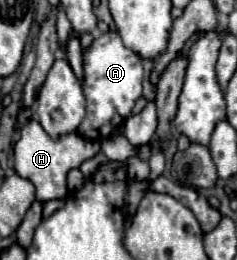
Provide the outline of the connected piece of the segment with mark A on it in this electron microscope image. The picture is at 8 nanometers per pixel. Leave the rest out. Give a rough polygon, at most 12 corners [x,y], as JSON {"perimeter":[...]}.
{"perimeter":[[105,31],[83,51],[87,115],[103,141],[141,97],[141,57]]}

